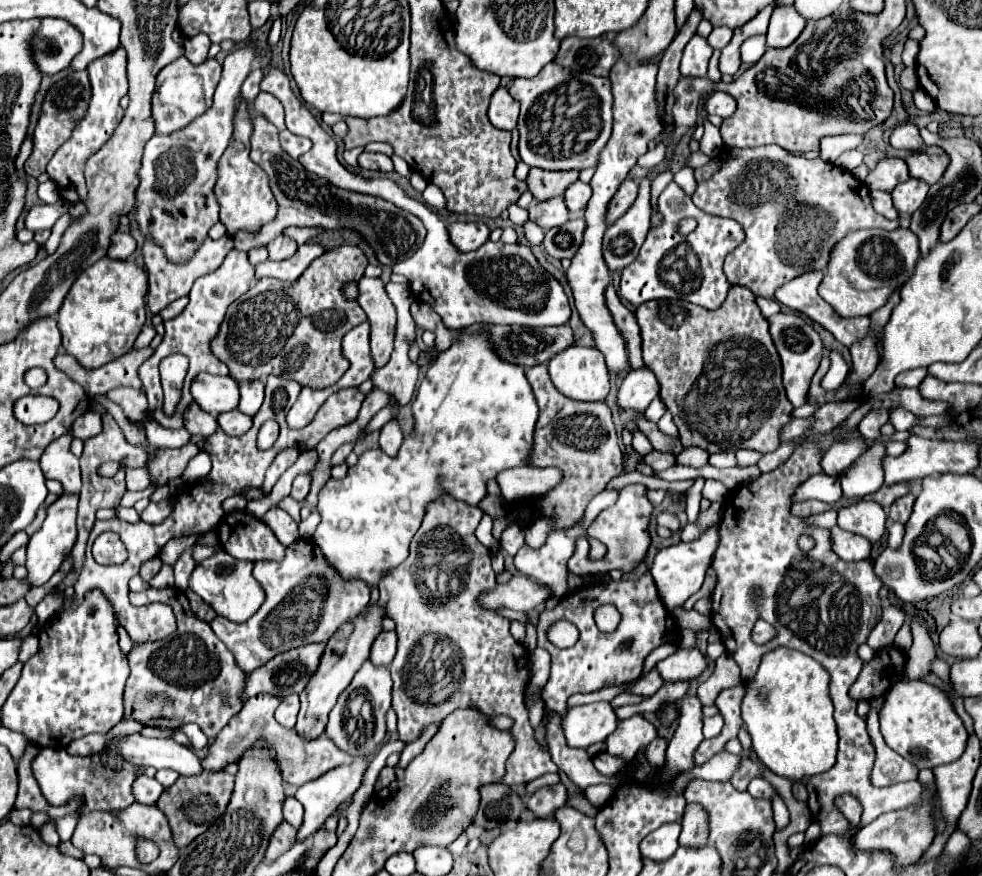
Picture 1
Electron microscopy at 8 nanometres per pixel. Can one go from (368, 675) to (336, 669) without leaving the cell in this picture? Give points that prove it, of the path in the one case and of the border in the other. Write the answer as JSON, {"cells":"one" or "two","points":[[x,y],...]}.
{"cells":"two","points":[[324,735],[328,724],[328,717],[333,706],[337,703],[339,696],[349,687],[361,666],[369,659]]}

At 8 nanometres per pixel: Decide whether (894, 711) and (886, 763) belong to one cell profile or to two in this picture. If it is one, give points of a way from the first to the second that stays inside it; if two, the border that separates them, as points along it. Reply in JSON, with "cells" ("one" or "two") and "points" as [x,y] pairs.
{"cells":"two","points":[[879,712],[880,731],[885,744],[892,751],[897,752],[900,757],[908,760],[919,769]]}

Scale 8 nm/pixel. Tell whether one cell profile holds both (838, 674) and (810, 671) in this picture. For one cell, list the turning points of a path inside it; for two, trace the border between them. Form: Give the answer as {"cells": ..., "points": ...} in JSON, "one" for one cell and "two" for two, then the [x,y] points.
{"cells":"two","points":[[756,674],[763,656],[780,647],[798,650],[807,656],[811,656],[828,672],[829,694],[834,706],[834,719],[836,720],[837,729]]}

